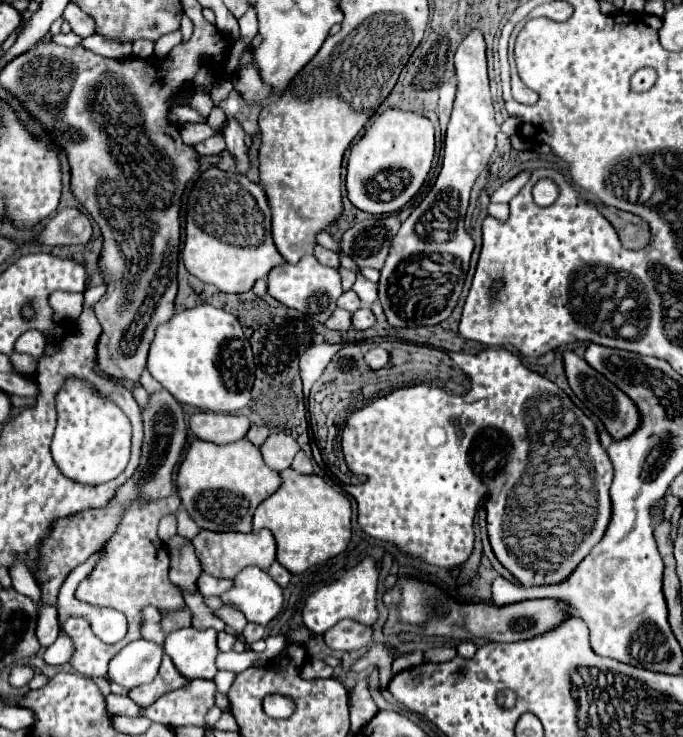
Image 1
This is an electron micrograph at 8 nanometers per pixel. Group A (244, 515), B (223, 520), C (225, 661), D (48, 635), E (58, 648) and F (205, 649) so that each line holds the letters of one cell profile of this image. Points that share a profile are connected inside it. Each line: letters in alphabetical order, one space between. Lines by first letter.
A B
C
D
E
F

